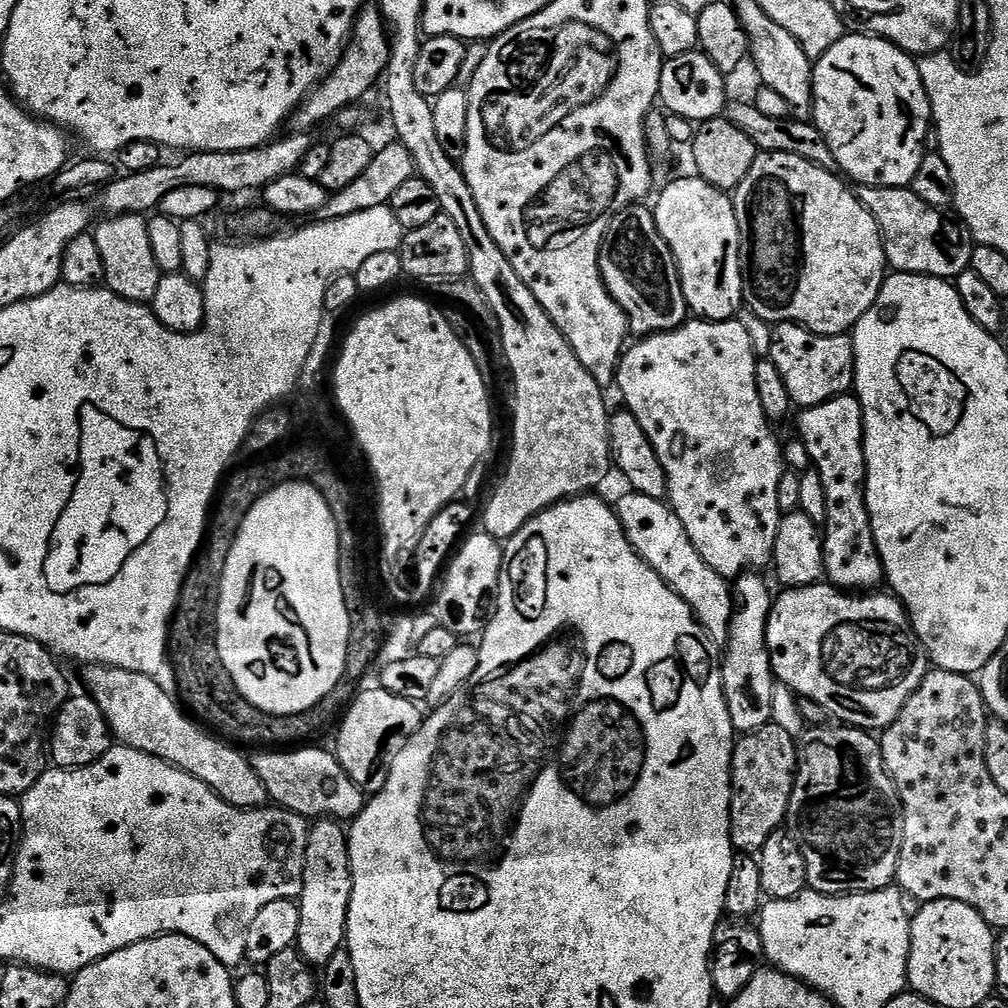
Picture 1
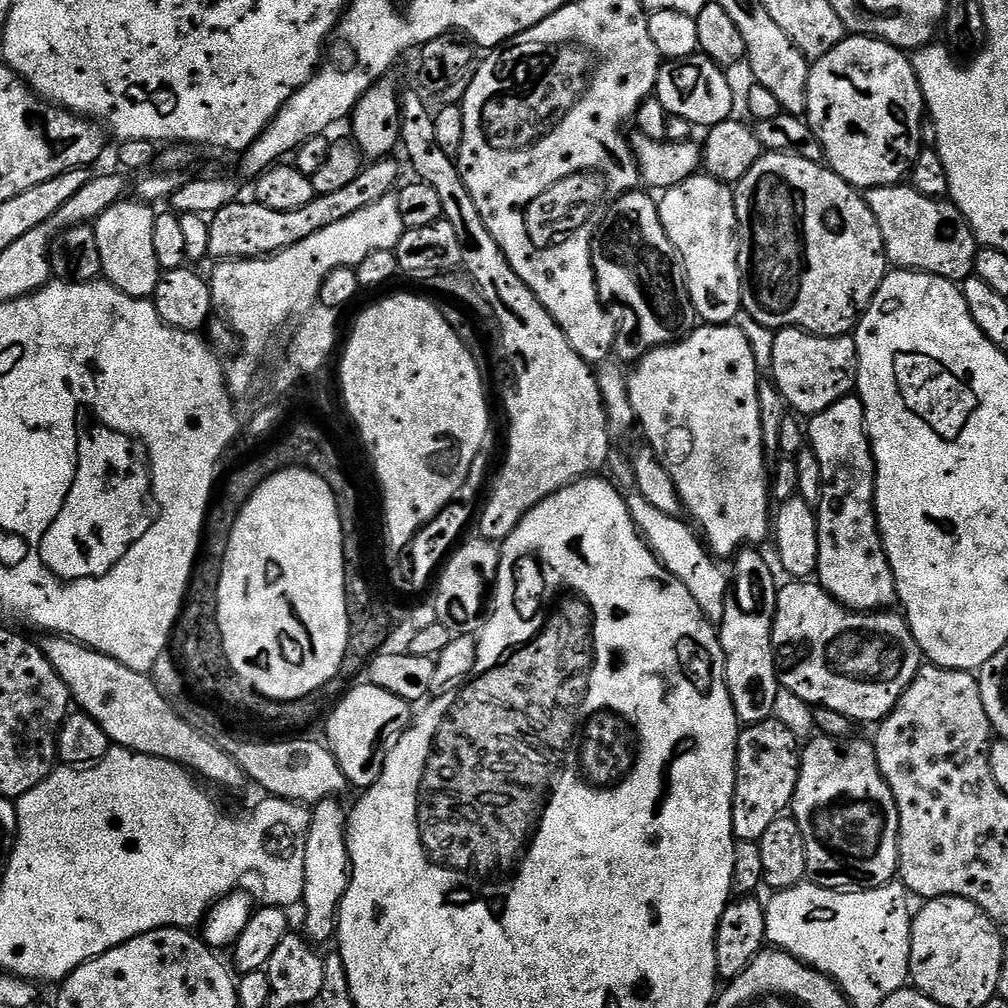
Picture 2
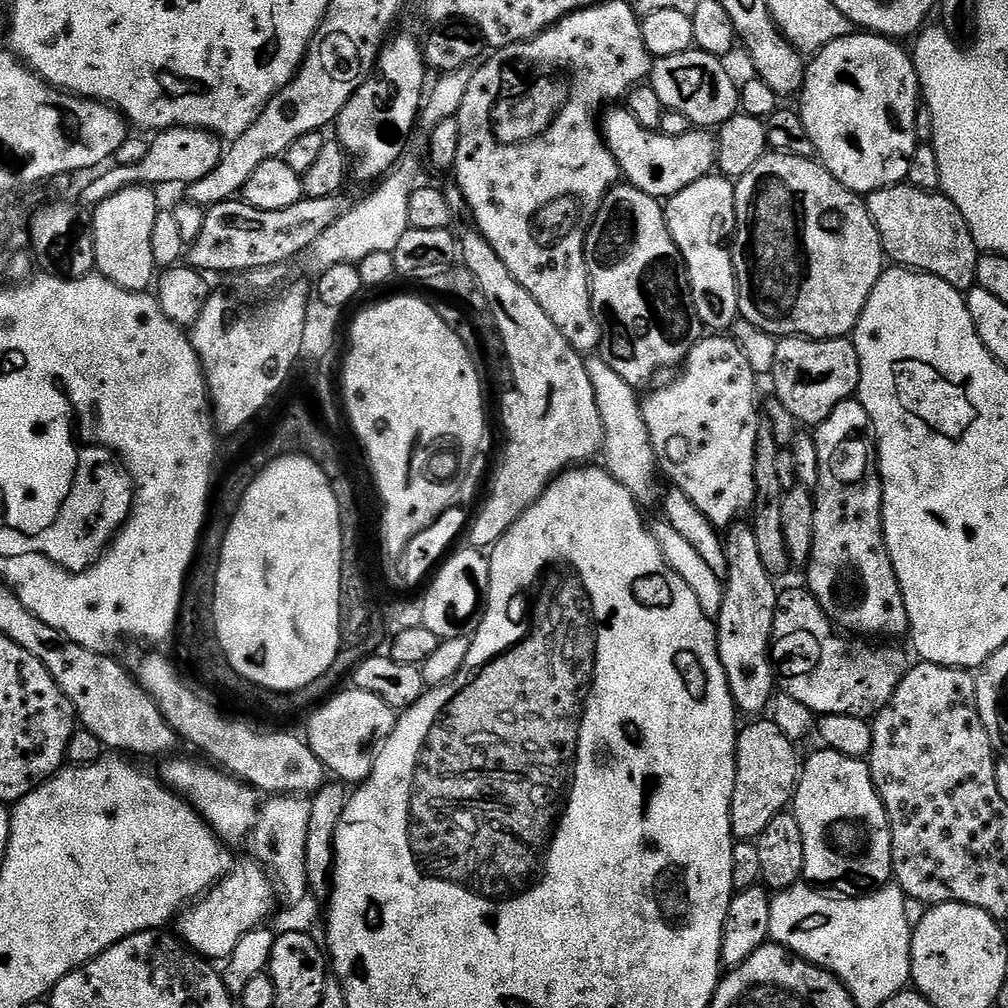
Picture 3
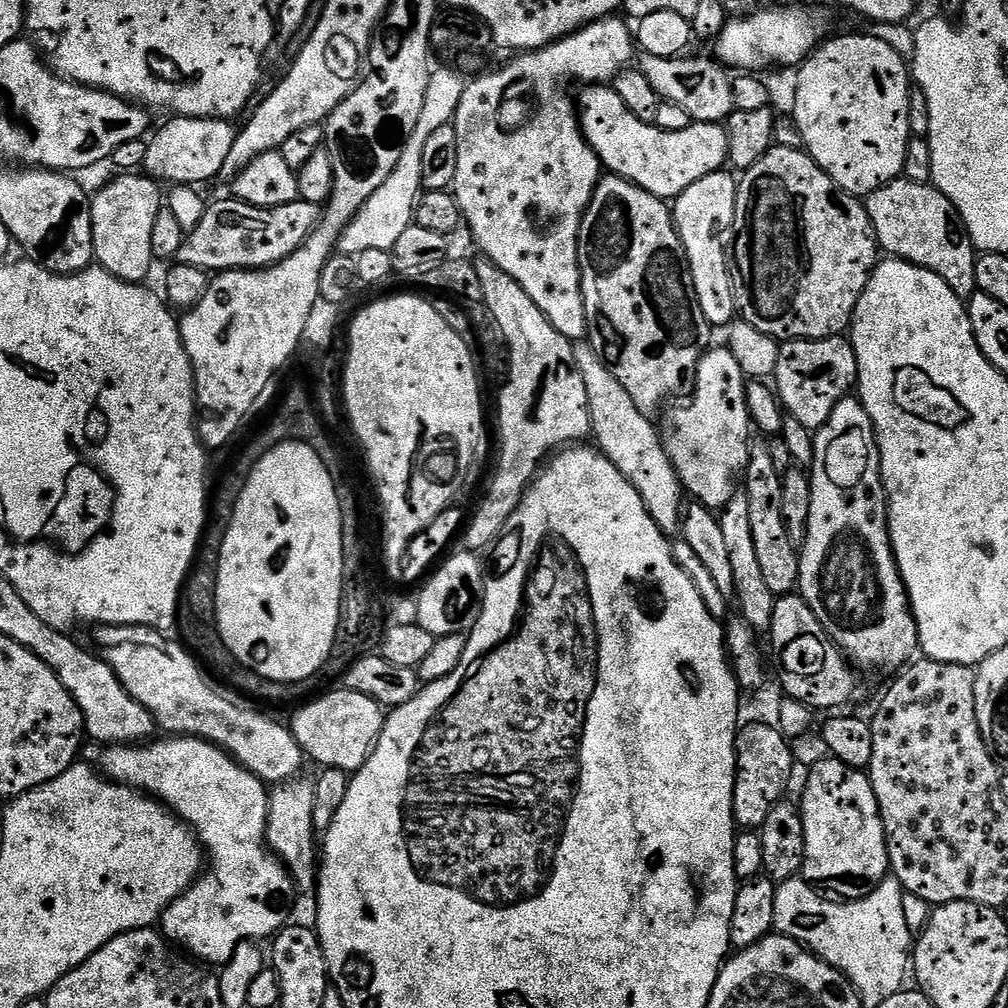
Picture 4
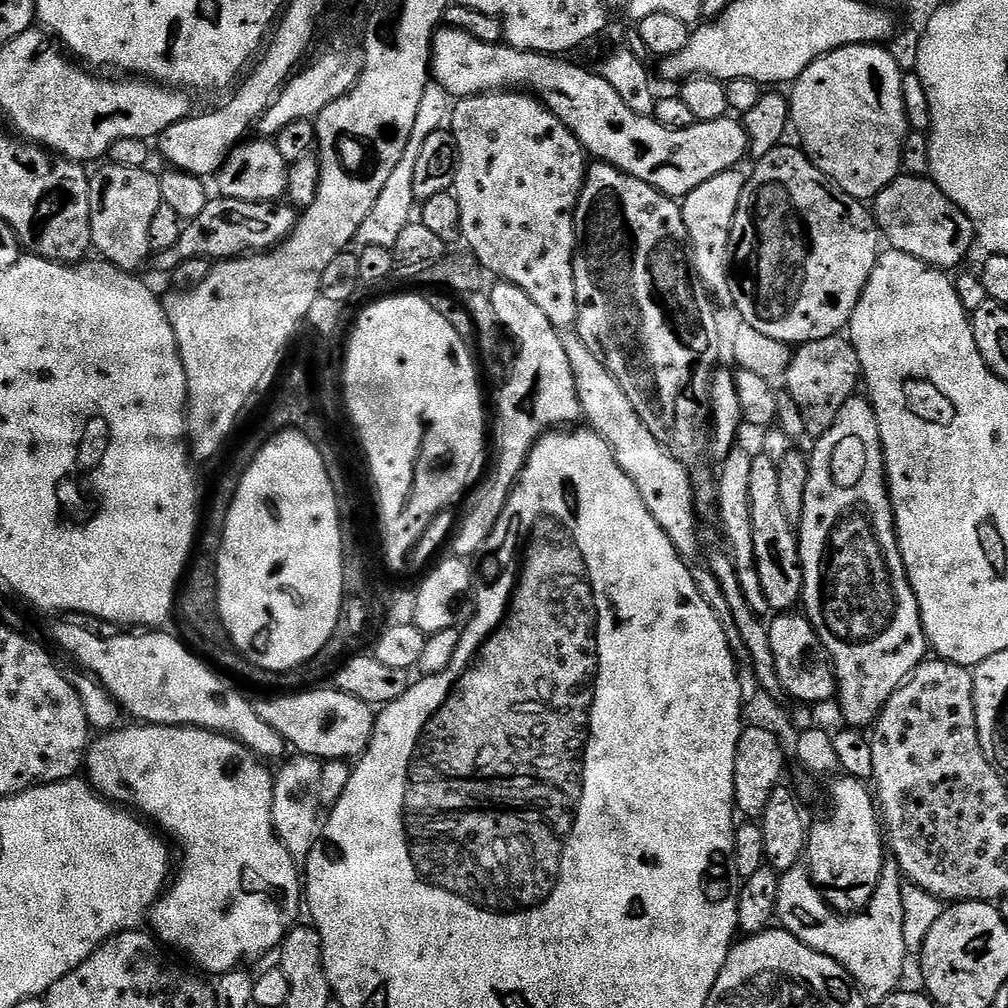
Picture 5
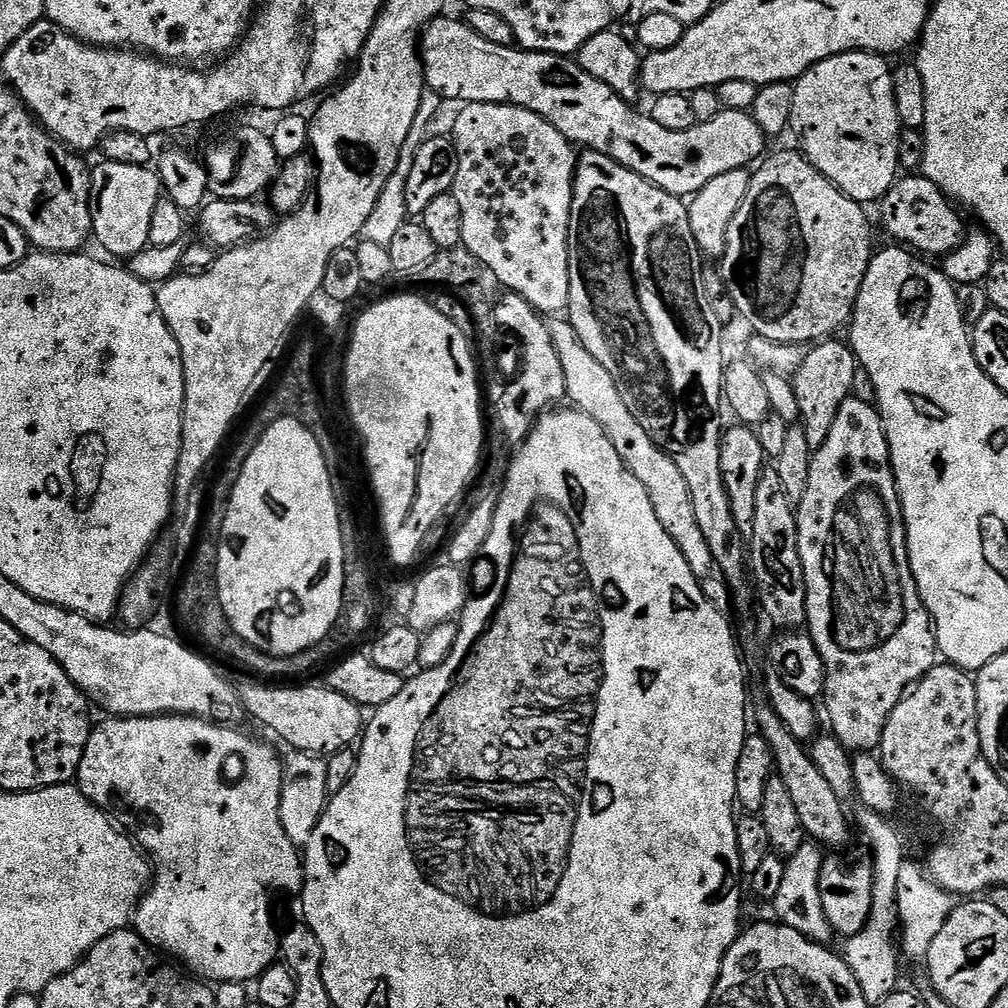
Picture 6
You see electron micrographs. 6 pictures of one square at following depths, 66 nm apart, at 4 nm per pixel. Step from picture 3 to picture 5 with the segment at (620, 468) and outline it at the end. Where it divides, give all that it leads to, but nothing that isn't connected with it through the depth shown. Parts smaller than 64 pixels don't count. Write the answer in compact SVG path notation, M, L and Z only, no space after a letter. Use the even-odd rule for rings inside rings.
M568 330L562 335L562 350L566 350L566 358L570 358L570 370L574 374L574 382L578 390L578 402L583 419L591 431L598 435L610 446L618 466L634 482L638 494L642 494L642 502L646 502L646 510L650 510L650 518L662 526L666 538L680 552L681 556L691 558L691 556L701 555L700 530L696 526L698 521L698 509L696 506L696 494L692 491L692 474L685 468L682 462L678 462L646 430L642 418L634 411L634 406L630 403L630 398L622 394L622 386L606 370L606 366L600 358L593 354L590 346L582 342L582 338L577 336L575 331Z

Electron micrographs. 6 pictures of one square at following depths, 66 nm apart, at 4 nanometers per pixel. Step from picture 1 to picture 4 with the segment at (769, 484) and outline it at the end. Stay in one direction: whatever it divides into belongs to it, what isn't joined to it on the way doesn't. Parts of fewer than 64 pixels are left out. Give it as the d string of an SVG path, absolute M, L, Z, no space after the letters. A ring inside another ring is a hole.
M727 346L709 347L708 351L700 358L694 373L694 384L696 389L692 392L692 401L685 408L676 408L664 420L664 428L660 432L660 441L666 450L666 458L674 466L674 470L680 479L680 485L685 493L695 503L703 504L704 507L713 510L725 508L728 499L731 498L734 485L742 472L742 458L747 457L750 447L748 440L748 428L750 432L750 417L746 406L746 392L744 385L746 377L742 366L738 366L738 358Z

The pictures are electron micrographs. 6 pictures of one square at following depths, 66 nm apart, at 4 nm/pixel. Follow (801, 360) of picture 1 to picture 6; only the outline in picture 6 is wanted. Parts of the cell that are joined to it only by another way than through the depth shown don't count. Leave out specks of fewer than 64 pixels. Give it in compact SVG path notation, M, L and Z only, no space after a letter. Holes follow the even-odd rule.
M840 338L821 340L805 351L802 366L791 377L791 382L798 398L799 423L806 434L806 442L810 442L812 449L820 448L826 438L830 438L830 426L834 426L834 418L838 418L842 402L853 395L852 383L856 380L856 372L858 376L856 354Z

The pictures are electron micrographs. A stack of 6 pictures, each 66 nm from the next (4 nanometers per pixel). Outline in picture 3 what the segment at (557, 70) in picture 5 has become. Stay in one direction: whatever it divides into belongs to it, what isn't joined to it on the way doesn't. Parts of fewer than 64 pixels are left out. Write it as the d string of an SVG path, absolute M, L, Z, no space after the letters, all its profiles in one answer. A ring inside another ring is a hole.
M612 106L603 113L602 135L613 158L618 162L623 179L633 188L657 198L678 194L716 168L716 142L713 133L708 130L667 136L659 130L643 128L638 118L628 112L627 107Z

